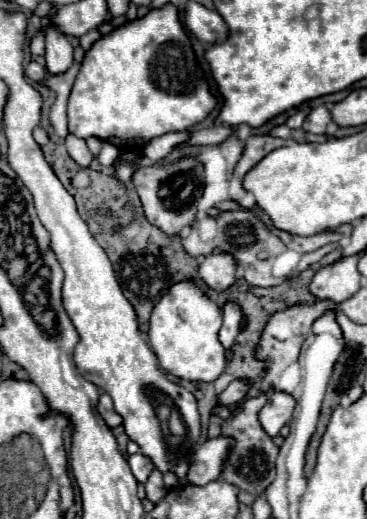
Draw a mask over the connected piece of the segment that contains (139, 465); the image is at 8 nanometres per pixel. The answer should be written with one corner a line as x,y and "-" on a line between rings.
134,454
134,456
130,456
128,458
128,464
130,464
130,470
132,470
132,474
134,474
134,478
138,480
138,482
146,482
148,480
148,476
152,474
152,462
146,458
146,456
142,456
142,454

